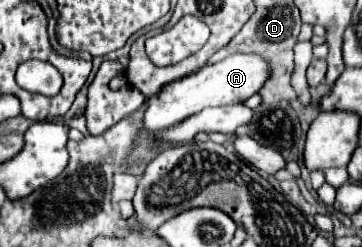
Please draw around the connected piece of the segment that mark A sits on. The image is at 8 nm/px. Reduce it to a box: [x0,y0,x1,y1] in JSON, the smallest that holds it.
[144,55,270,131]

